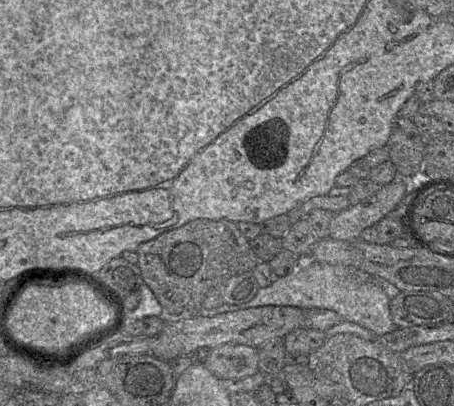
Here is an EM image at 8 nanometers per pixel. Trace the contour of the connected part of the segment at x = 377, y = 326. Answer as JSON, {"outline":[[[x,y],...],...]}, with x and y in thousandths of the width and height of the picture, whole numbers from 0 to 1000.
{"outline":[[[681,638],[667,640],[659,658],[643,672],[610,682],[593,704],[570,707],[568,719],[551,741],[524,749],[533,761],[604,751],[645,754],[663,761],[722,761],[744,771],[756,791],[716,815],[718,833],[749,820],[771,820],[800,835],[826,840],[830,825],[848,825],[870,813],[870,800],[859,778],[857,727],[817,685],[817,692],[778,687],[778,663],[791,663],[762,653],[729,653],[722,648]]]}

